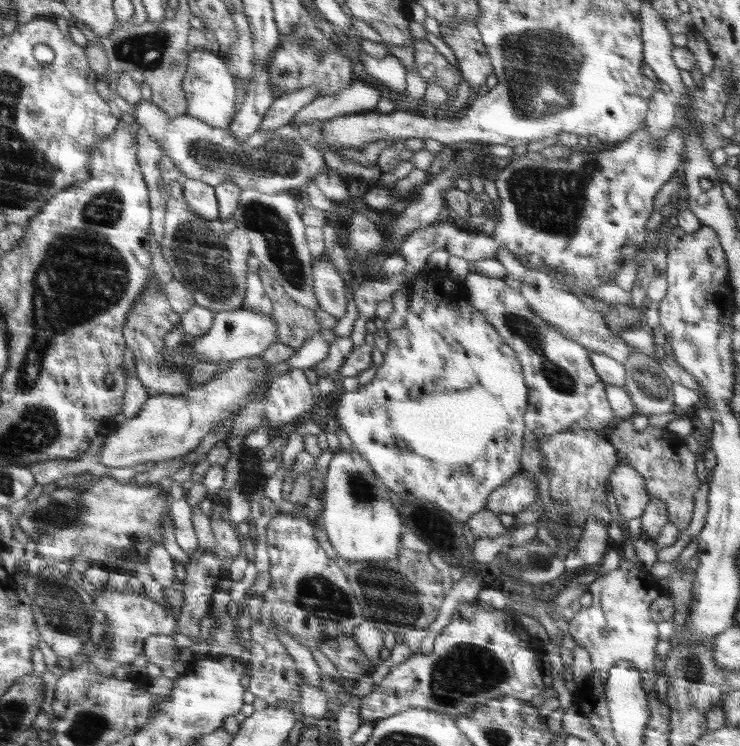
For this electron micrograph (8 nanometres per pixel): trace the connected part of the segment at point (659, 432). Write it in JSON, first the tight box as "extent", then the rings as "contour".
{"extent":[604,418,701,533],"contour":[[[632,418],[618,419],[616,426],[608,428],[604,435],[616,447],[618,462],[630,463],[644,477],[650,499],[660,498],[666,503],[669,522],[678,526],[679,533],[686,530],[693,518],[694,494],[700,488],[701,480],[696,475],[697,455],[688,450],[684,438],[656,426],[637,431]]]}

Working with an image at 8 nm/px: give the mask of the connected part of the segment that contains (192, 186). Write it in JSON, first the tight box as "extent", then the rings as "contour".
{"extent":[182,179,218,222],"contour":[[[186,179],[182,181],[183,197],[188,207],[211,222],[218,218],[218,201],[213,186],[200,180]]]}

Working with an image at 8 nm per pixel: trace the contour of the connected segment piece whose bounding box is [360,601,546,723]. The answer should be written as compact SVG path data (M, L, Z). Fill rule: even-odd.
M462 602L453 609L452 620L443 631L439 632L433 644L431 654L416 654L409 657L403 664L393 667L386 676L374 685L372 692L362 698L360 706L360 722L385 719L408 708L424 708L448 714L455 721L458 716L474 712L478 704L502 696L514 696L518 700L531 701L534 696L545 690L542 680L541 659L544 648L540 640L535 640L522 627L517 617L485 610L474 602Z

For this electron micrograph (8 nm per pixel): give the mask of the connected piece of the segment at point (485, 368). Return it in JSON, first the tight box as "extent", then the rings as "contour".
{"extent":[336,270,529,524],"contour":[[[426,270],[412,282],[410,302],[408,302],[406,313],[404,326],[387,331],[389,336],[388,350],[383,356],[384,362],[378,367],[372,381],[360,385],[356,391],[340,392],[337,400],[336,420],[338,420],[340,428],[344,429],[351,438],[354,450],[368,460],[382,483],[386,485],[387,490],[396,493],[397,499],[410,501],[418,506],[424,506],[425,502],[430,501],[431,504],[448,513],[454,521],[465,524],[470,516],[474,516],[476,512],[485,509],[488,497],[490,497],[494,489],[502,486],[507,480],[523,471],[520,463],[525,430],[523,416],[528,404],[529,392],[524,380],[524,374],[522,374],[522,364],[520,364],[516,352],[504,342],[496,329],[484,319],[482,312],[476,310],[470,304],[469,290],[447,271]]]}

